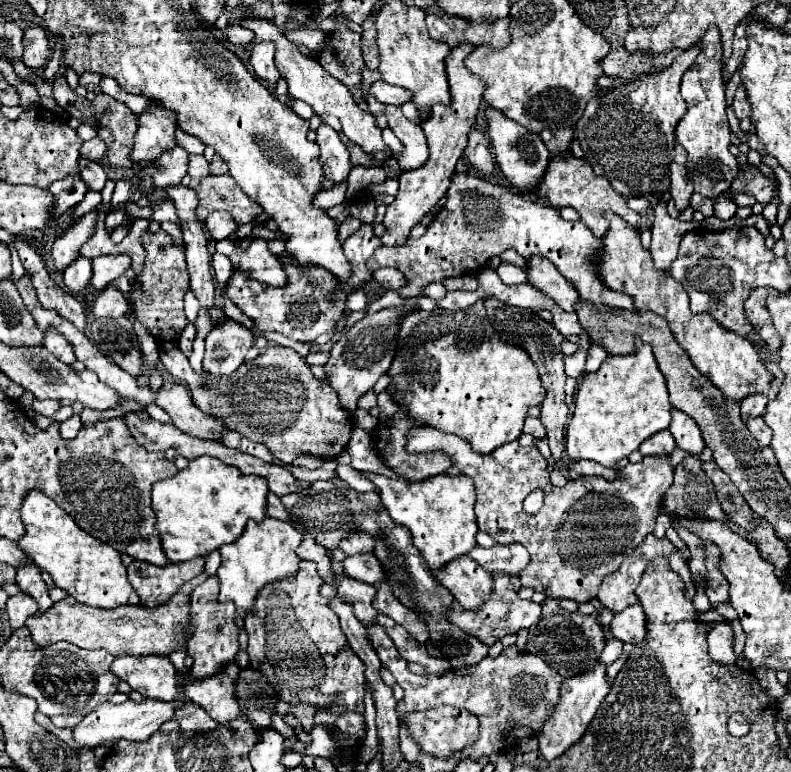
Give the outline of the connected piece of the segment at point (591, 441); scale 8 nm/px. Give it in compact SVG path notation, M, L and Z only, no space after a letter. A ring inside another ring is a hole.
M636 339L636 351L630 355L608 355L600 369L596 373L586 373L578 393L576 393L576 407L568 423L568 435L566 435L566 451L570 459L592 459L598 461L604 467L614 467L622 457L628 457L632 451L638 449L638 445L648 439L650 435L668 429L670 423L670 411L672 405L668 401L668 389L666 379L660 373L656 359L652 355L652 347Z

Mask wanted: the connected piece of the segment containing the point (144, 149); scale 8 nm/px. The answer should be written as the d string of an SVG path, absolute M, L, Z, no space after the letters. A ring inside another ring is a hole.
M152 101L148 109L138 115L136 143L130 153L130 159L134 163L158 159L164 151L176 145L174 139L176 129L178 129L176 113L166 109L162 103Z

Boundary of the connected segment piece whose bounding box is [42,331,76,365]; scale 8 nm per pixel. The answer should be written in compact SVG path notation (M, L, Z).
M46 331L42 343L44 343L44 347L48 347L48 351L52 351L62 363L70 365L70 363L76 361L70 343L68 343L62 335L56 335L56 331Z

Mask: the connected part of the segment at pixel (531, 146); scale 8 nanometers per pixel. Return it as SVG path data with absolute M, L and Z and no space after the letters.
M486 107L484 109L484 117L488 121L488 137L490 137L490 145L496 157L496 163L500 165L500 169L504 171L504 175L524 193L532 193L534 187L538 187L548 163L550 163L550 153L544 147L544 141L540 139L538 133L528 131L526 127L522 127L516 121L510 121L506 115L502 115L498 109L494 107Z

